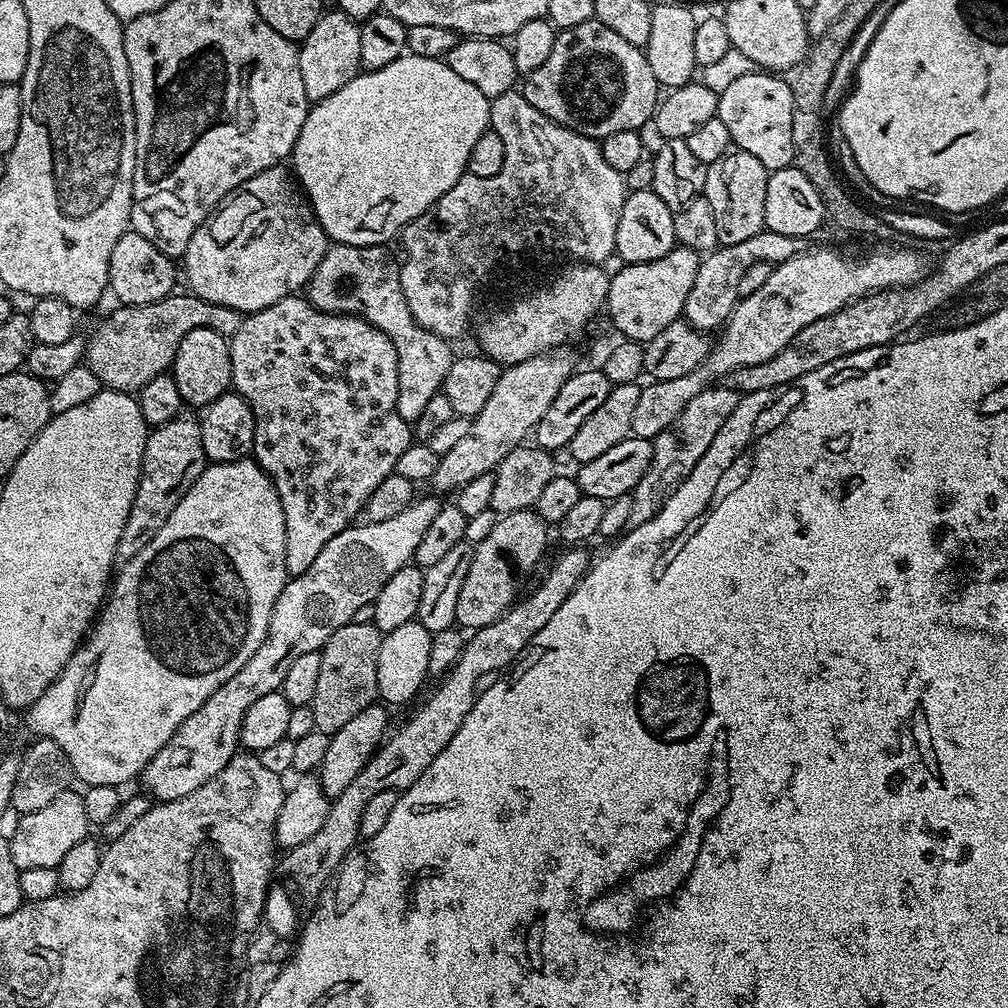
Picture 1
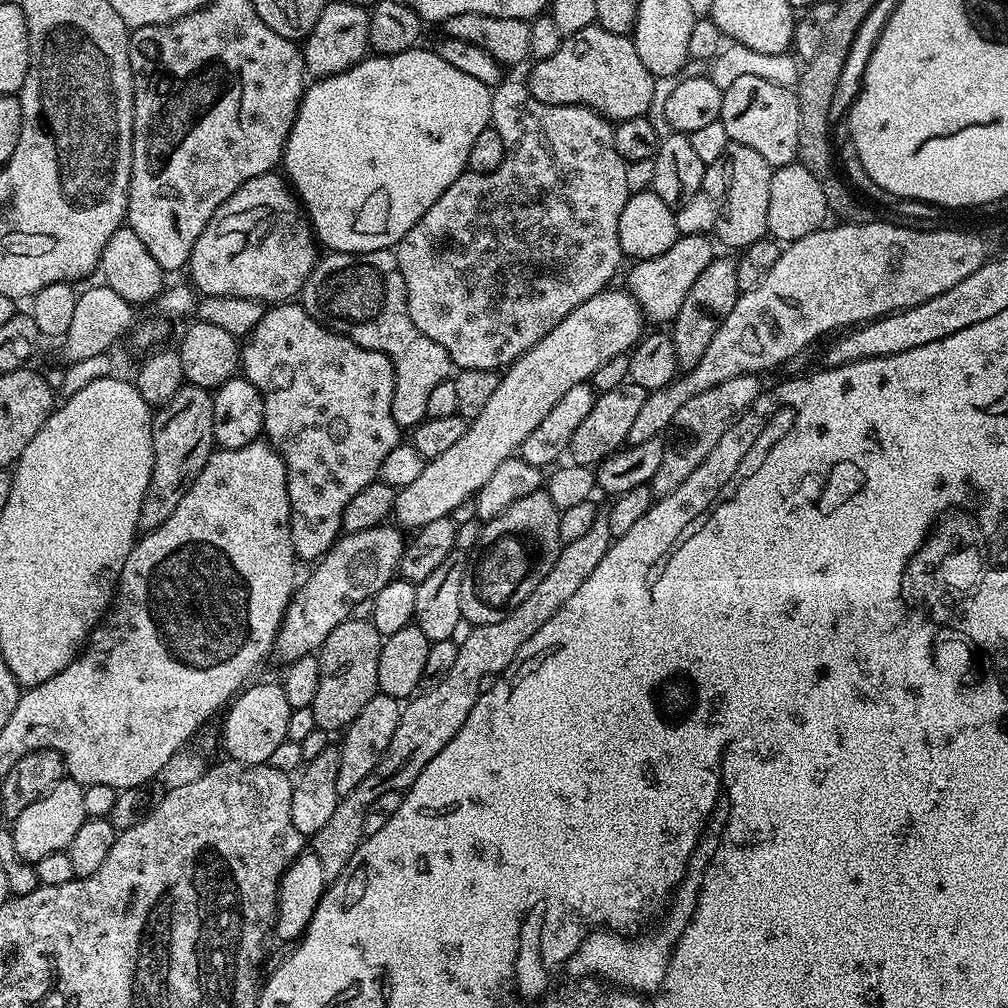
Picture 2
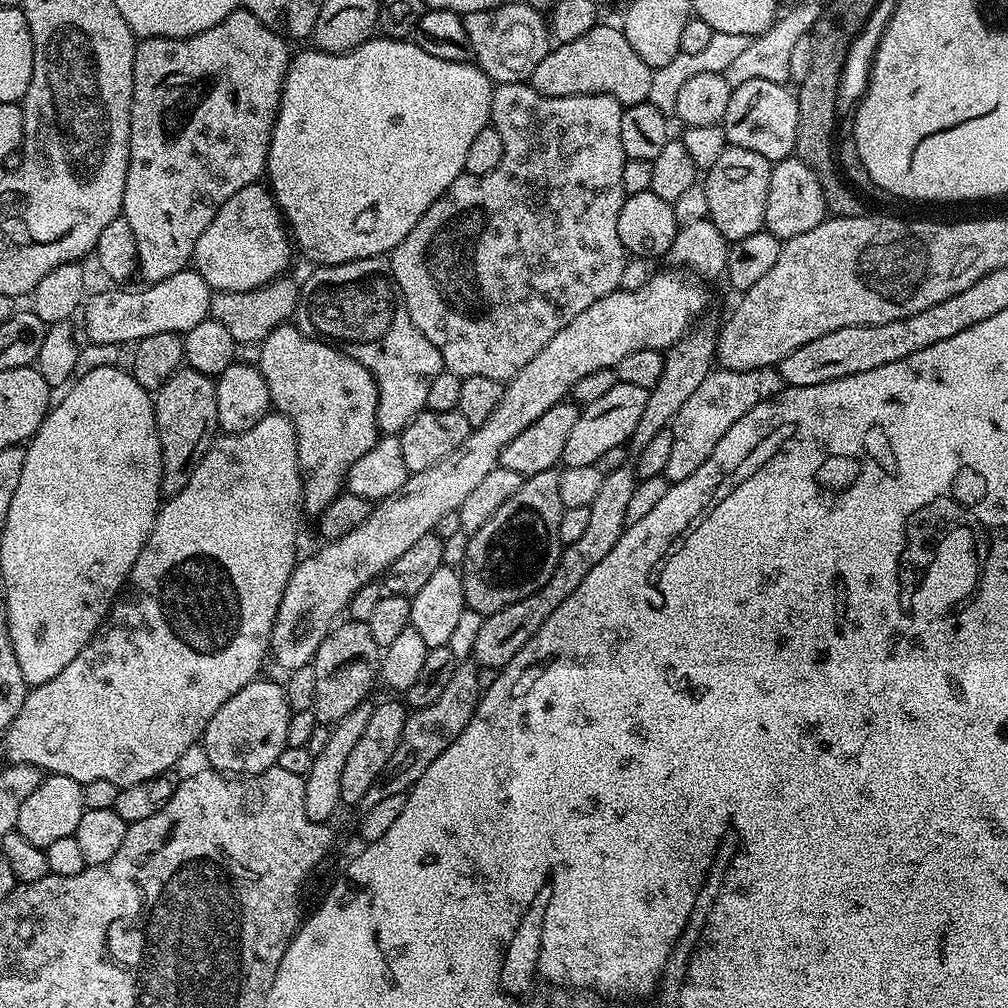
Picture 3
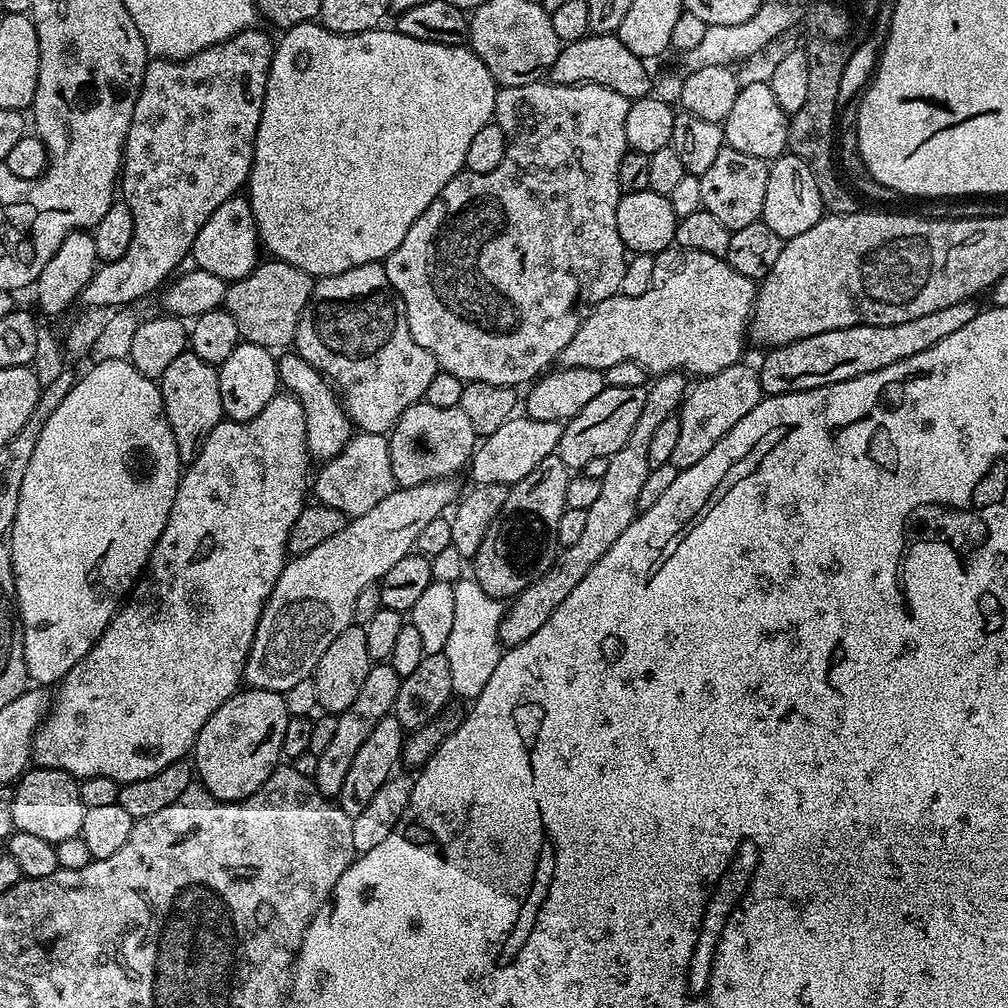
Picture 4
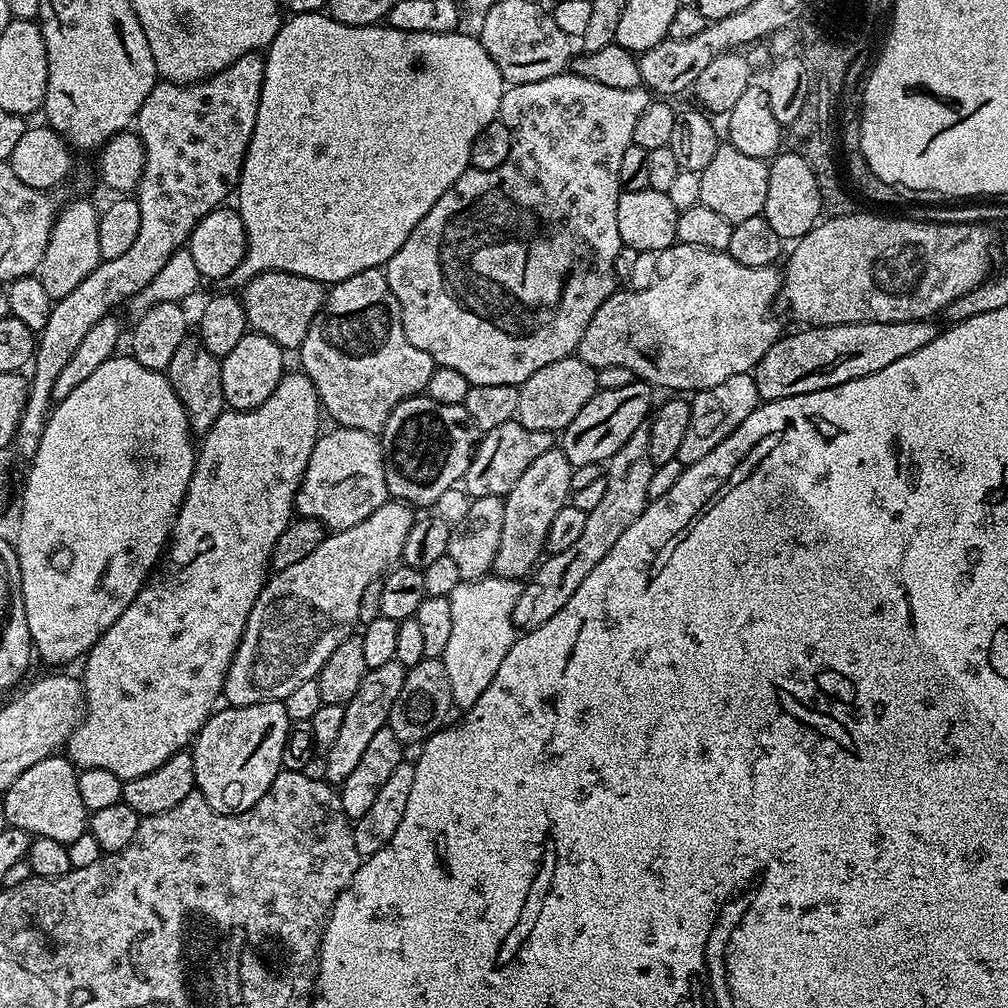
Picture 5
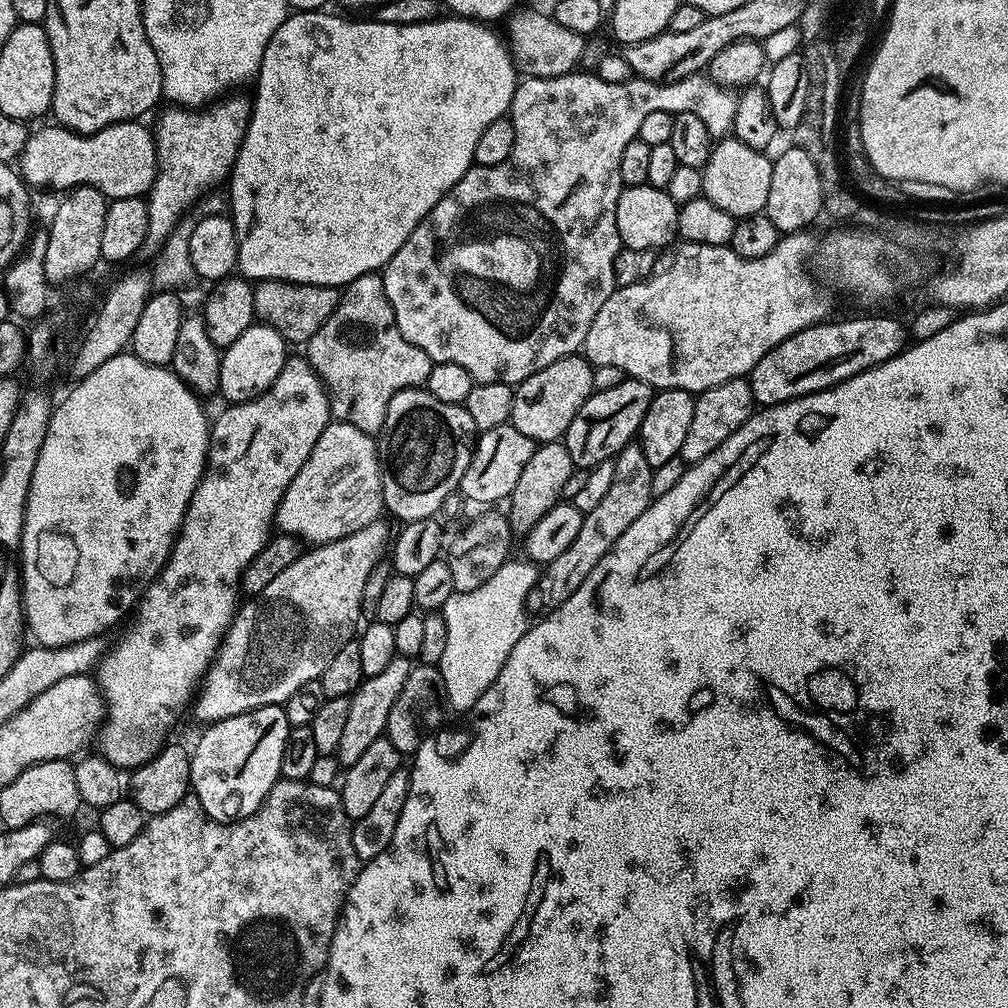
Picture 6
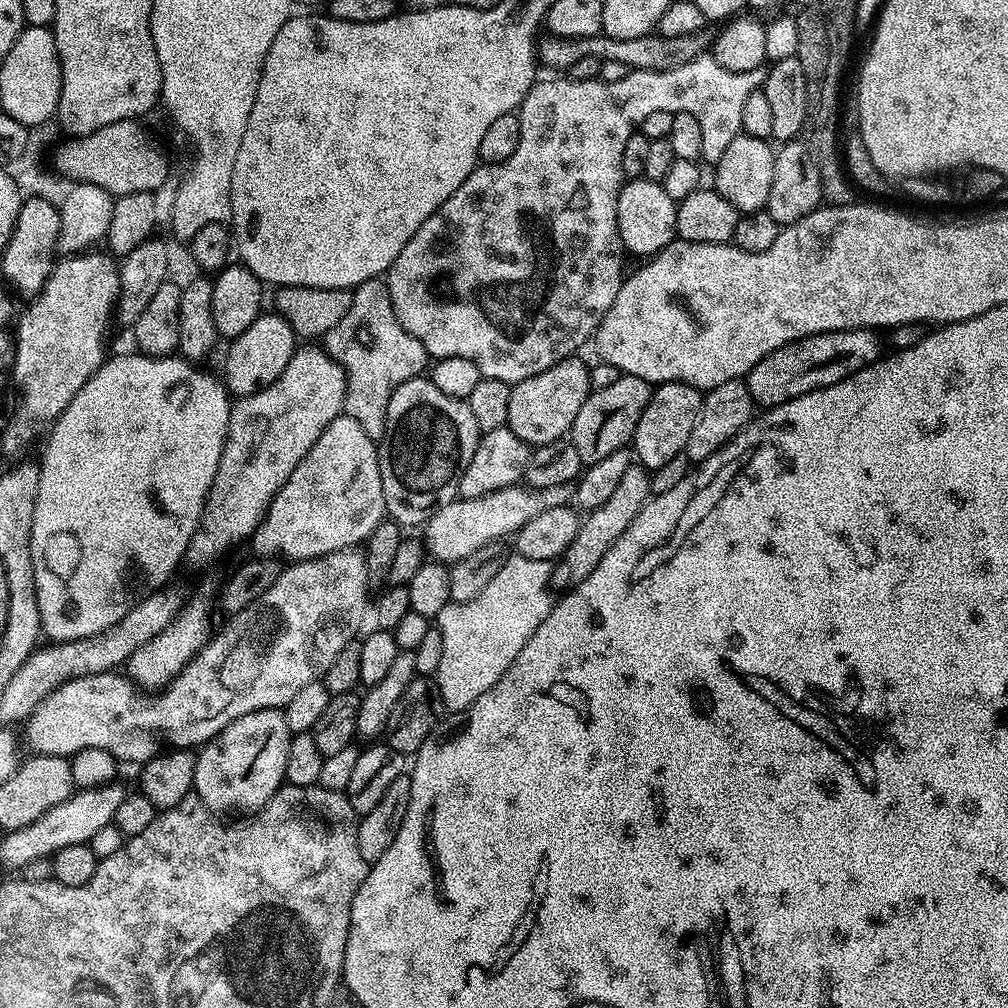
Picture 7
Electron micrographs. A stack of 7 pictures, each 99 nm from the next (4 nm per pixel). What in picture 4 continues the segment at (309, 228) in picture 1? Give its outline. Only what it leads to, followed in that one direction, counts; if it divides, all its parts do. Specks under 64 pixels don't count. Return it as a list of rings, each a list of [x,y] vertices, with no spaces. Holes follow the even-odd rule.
[[[243,195],[232,196],[198,230],[198,238],[190,253],[195,267],[201,272],[208,272],[229,282],[240,280],[256,269],[258,257],[262,252],[260,237],[256,235],[256,219],[247,199]]]

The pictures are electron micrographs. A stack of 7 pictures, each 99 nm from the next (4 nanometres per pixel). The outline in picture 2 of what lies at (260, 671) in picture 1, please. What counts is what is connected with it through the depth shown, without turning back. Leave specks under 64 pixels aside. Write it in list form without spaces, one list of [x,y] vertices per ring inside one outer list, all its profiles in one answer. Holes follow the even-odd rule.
[[[381,526],[341,535],[336,543],[319,560],[315,561],[313,568],[316,569],[305,580],[303,577],[292,601],[288,603],[288,609],[284,611],[284,620],[280,623],[279,632],[276,633],[275,655],[280,655],[284,662],[291,662],[303,656],[313,655],[324,645],[326,638],[330,638],[330,630],[334,630],[334,626],[338,626],[343,620],[351,617],[353,606],[358,602],[376,596],[378,590],[382,590],[382,586],[386,586],[393,580],[400,566],[406,536],[399,527],[388,527]]]

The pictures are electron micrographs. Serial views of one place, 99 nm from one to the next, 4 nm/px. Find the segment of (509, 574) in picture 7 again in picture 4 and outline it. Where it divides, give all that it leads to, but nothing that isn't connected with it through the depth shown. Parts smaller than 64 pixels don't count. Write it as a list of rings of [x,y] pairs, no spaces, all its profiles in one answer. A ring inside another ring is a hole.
[[[461,578],[456,581],[454,626],[450,629],[450,642],[446,642],[443,654],[450,662],[452,691],[465,702],[475,700],[482,690],[486,690],[486,682],[490,682],[490,674],[494,674],[494,666],[498,666],[502,655],[498,626],[505,611],[505,605],[497,597],[486,594],[486,590],[482,590],[475,579]]]

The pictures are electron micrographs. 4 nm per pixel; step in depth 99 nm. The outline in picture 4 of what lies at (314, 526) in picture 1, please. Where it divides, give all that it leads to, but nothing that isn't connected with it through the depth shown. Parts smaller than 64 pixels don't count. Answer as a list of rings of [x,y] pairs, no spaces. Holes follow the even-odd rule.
[[[289,354],[281,355],[278,360],[281,385],[302,406],[306,413],[306,438],[308,439],[308,455],[317,461],[333,460],[348,444],[354,435],[354,425],[344,411],[344,405],[337,389],[314,366],[310,366],[301,356]]]

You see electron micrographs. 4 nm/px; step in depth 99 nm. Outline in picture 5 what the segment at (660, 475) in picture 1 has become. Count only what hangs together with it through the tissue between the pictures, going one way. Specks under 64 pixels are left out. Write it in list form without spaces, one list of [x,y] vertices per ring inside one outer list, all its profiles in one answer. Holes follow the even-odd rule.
[[[743,372],[726,378],[726,382],[718,382],[718,386],[702,388],[690,400],[690,424],[686,426],[686,434],[682,443],[678,445],[676,459],[684,466],[698,462],[718,446],[734,429],[742,426],[746,418],[761,403],[760,395],[756,389],[755,375]]]

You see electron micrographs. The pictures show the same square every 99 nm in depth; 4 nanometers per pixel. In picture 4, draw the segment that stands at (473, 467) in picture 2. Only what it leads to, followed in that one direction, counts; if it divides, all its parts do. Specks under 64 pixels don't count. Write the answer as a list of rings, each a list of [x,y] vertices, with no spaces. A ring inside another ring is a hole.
[[[673,246],[665,252],[655,253],[654,260],[656,265],[652,268],[652,288],[637,296],[611,296],[591,309],[578,326],[574,338],[570,338],[562,350],[559,363],[563,367],[603,370],[618,362],[637,360],[652,374],[683,370],[700,378],[712,376],[718,370],[726,370],[726,366],[731,364],[741,363],[743,356],[740,355],[744,352],[744,336],[746,340],[750,328],[757,285],[750,278],[738,274],[738,270],[728,265],[727,260],[700,248]],[[445,478],[431,480],[413,488],[397,487],[386,498],[382,498],[382,502],[374,506],[374,510],[366,510],[366,514],[349,519],[344,528],[334,534],[334,538],[326,538],[322,546],[314,546],[314,550],[304,556],[291,557],[285,563],[282,574],[258,618],[254,642],[248,651],[248,661],[244,664],[243,683],[248,688],[283,694],[290,690],[290,686],[309,679],[315,673],[322,654],[326,654],[326,646],[330,646],[330,642],[334,642],[334,638],[338,638],[338,634],[342,634],[342,630],[346,630],[353,623],[354,602],[358,599],[358,594],[362,594],[366,586],[379,582],[386,570],[394,566],[394,562],[409,555],[415,549],[420,531],[431,520],[442,515],[448,503],[451,505],[457,499],[452,483],[451,479]]]

